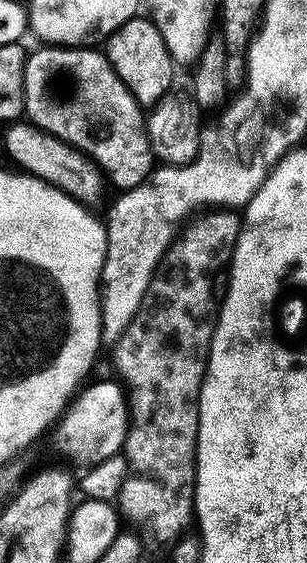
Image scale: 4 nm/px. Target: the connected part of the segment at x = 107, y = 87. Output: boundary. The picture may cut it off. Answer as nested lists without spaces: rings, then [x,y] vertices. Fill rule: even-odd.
[[[46,44],[41,48],[43,50],[38,50],[35,54],[31,53],[26,59],[26,72],[24,74],[24,88],[26,92],[25,117],[33,125],[39,126],[41,130],[46,131],[47,134],[56,136],[61,142],[67,142],[70,146],[75,146],[86,157],[91,158],[102,170],[102,173],[106,175],[111,187],[118,186],[117,189],[123,191],[143,185],[149,179],[156,166],[156,159],[150,147],[150,137],[146,131],[147,115],[144,113],[143,107],[139,106],[136,99],[132,96],[132,92],[120,80],[120,76],[116,76],[116,72],[112,68],[110,61],[106,59],[105,53],[98,48],[71,48],[68,46],[55,46],[53,44]]]

